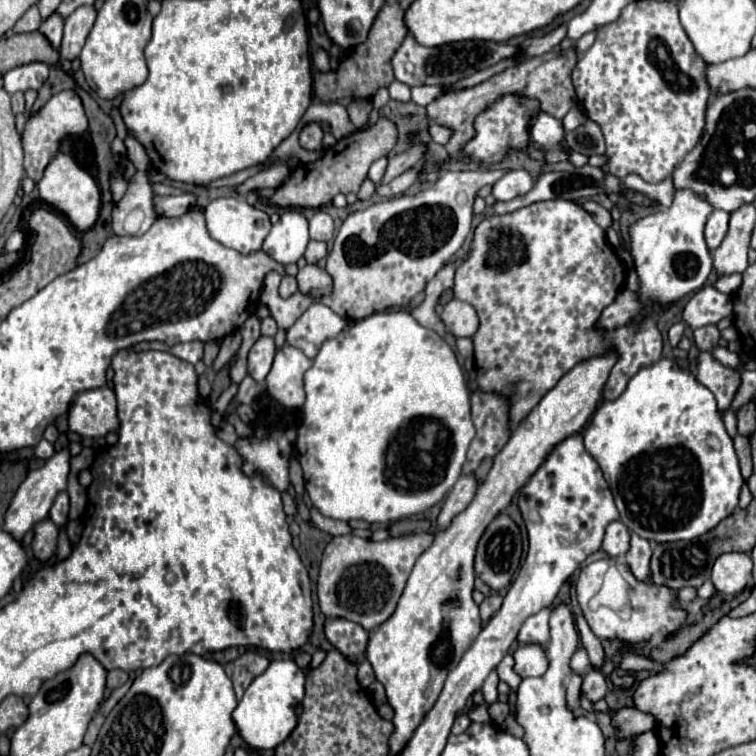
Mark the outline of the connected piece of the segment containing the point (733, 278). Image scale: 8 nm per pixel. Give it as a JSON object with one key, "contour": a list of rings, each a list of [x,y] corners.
{"contour":[[[733,273],[718,277],[714,287],[722,293],[731,295],[734,294],[741,286],[742,274]]]}

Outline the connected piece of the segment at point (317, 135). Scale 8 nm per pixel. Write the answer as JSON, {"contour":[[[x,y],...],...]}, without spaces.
{"contour":[[[307,123],[299,133],[299,143],[307,151],[321,149],[321,139],[323,139],[323,131],[321,131],[319,123]]]}

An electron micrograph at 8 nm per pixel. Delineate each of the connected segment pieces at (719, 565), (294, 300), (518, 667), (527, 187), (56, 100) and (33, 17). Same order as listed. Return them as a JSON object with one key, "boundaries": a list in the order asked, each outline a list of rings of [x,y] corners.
{"boundaries":[[[[723,553],[713,565],[711,581],[717,591],[725,595],[737,595],[751,581],[751,569],[753,561],[747,553]]],[[[269,273],[263,283],[263,303],[267,305],[271,317],[277,321],[277,327],[287,331],[305,313],[305,309],[313,303],[313,299],[301,293],[295,293],[289,299],[279,297],[275,287],[275,273]]],[[[519,645],[513,657],[515,657],[515,671],[521,677],[537,677],[547,671],[545,649],[541,645]]],[[[517,169],[517,171],[507,171],[493,185],[491,195],[495,197],[495,201],[511,201],[517,195],[525,195],[527,191],[531,191],[531,187],[533,187],[533,177],[527,171]]],[[[65,89],[53,95],[37,115],[33,115],[23,131],[23,151],[25,151],[25,173],[33,181],[41,179],[41,171],[47,167],[49,159],[59,151],[59,141],[67,135],[83,135],[87,131],[87,117],[79,95],[73,89]]],[[[33,5],[13,27],[15,33],[29,33],[29,31],[37,31],[41,25],[41,17],[39,17],[39,9],[37,5]]]]}

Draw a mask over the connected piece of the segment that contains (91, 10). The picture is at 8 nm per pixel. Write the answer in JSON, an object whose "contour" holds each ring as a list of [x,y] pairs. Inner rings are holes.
{"contour":[[[79,7],[73,15],[69,15],[65,19],[65,27],[63,27],[63,41],[61,41],[61,49],[59,49],[59,57],[63,59],[77,59],[81,53],[81,47],[85,45],[85,39],[93,27],[93,19],[95,19],[95,7]]]}

